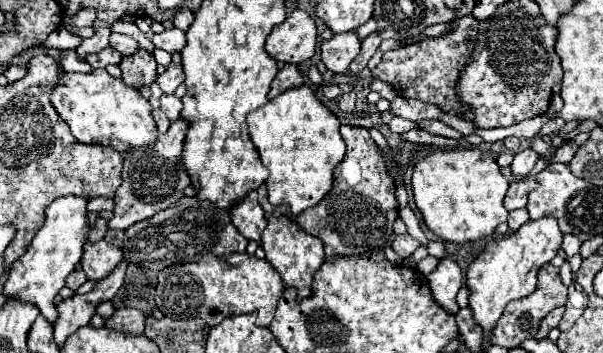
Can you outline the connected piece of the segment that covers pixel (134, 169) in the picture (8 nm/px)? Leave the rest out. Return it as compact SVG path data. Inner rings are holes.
M180 117L172 121L164 135L158 135L158 141L150 145L150 149L130 149L130 153L126 153L122 185L114 195L114 217L108 222L109 228L126 230L128 225L150 219L154 213L168 209L184 197L184 189L190 185L190 175L182 165L182 145L188 127L188 121Z

